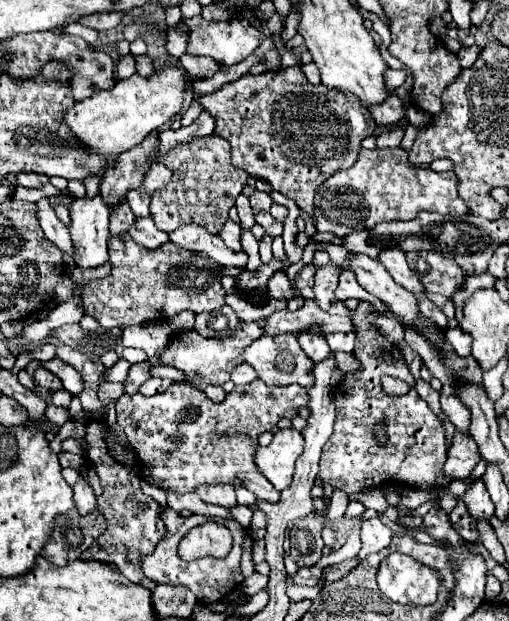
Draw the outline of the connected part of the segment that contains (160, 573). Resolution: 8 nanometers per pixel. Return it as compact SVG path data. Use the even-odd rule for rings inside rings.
M167 508L165 512L161 512L161 520L165 522L165 528L167 528L167 534L165 534L165 540L161 540L161 544L157 544L155 552L151 556L147 556L143 560L143 572L147 578L155 580L157 584L181 584L181 586L187 586L191 588L191 592L199 598L201 604L211 604L211 602L217 602L221 598L225 598L229 592L237 590L239 584L243 582L243 576L241 576L241 568L239 568L239 560L243 556L243 540L247 538L247 530L231 520L229 522L229 530L233 534L233 550L227 558L197 558L197 560L183 560L179 554L177 554L177 548L179 548L179 542L181 538L185 538L185 534L199 526L201 522L207 522L209 518L207 516L199 516L199 514L191 514L187 518L179 516L179 512L173 512L171 508Z

